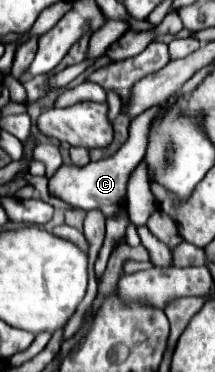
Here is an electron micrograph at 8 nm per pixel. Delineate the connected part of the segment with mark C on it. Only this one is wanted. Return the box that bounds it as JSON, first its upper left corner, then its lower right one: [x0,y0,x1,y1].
[48,106,160,218]

